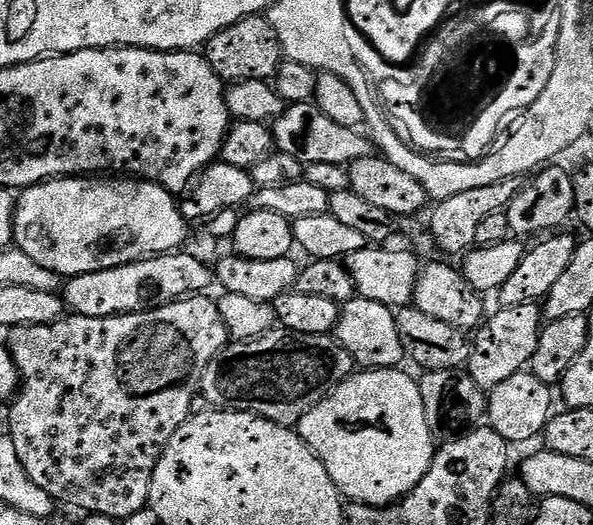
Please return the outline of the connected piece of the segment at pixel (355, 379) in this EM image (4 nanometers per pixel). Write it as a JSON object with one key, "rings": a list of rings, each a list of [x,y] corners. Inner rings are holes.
{"rings":[[[366,368],[355,372],[326,398],[321,398],[298,422],[298,434],[322,461],[324,468],[328,468],[328,476],[332,476],[332,484],[336,484],[339,494],[351,503],[388,506],[391,502],[397,502],[412,492],[420,480],[424,480],[432,464],[436,440],[431,436],[428,420],[424,416],[424,400],[416,378],[404,371],[402,368]]]}

